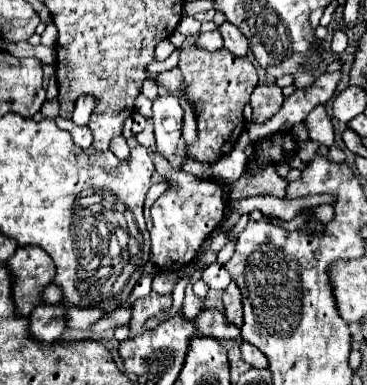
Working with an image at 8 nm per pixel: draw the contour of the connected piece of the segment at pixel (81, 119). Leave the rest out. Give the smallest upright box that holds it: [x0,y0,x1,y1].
[72,96,94,126]

